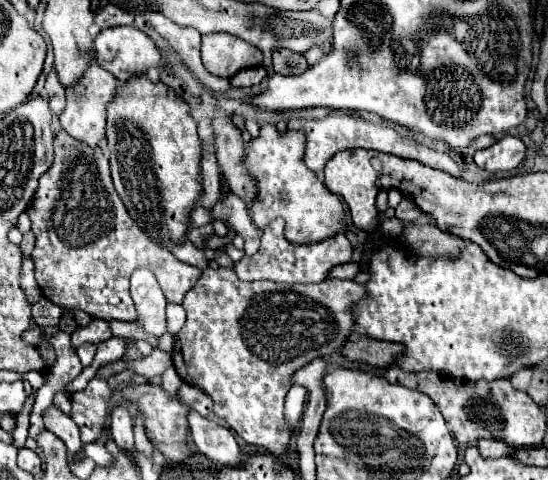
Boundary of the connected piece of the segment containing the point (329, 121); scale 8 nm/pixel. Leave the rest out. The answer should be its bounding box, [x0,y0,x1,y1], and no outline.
[288,112,464,180]

